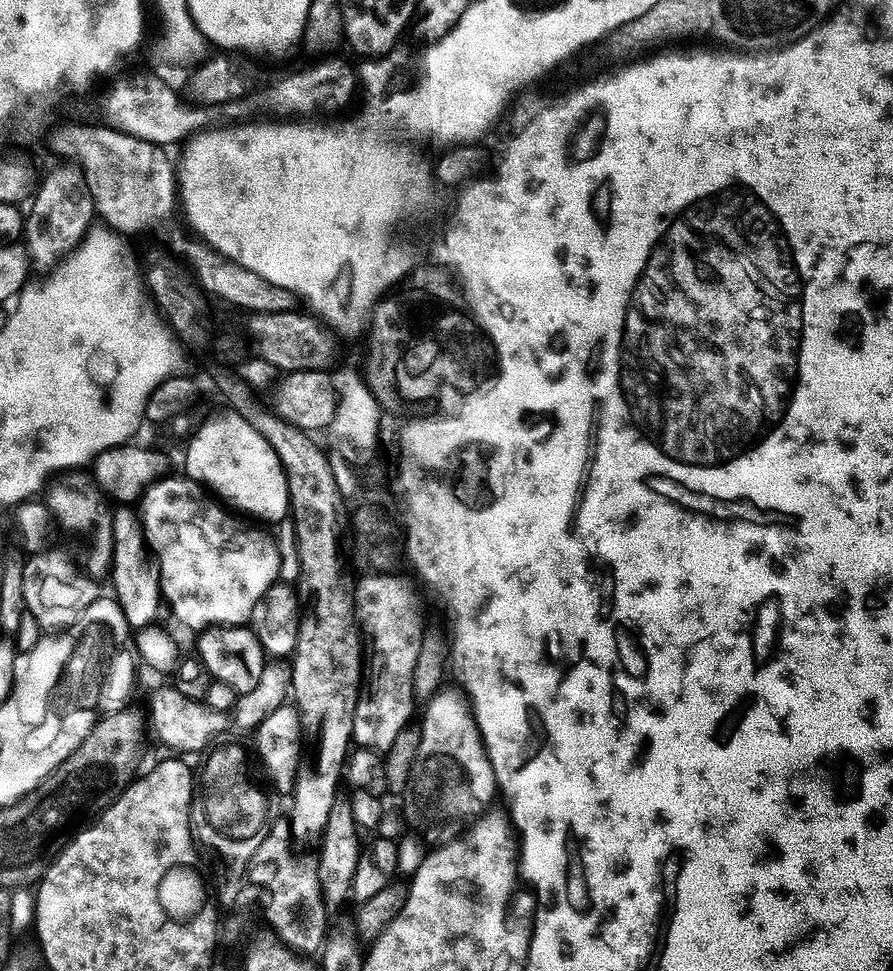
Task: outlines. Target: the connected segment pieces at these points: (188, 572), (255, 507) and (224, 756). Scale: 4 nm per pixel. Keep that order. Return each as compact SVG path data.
M168 479L156 480L151 486L144 488L142 493L143 529L152 540L153 538L160 540L161 544L158 567L163 599L172 607L173 614L188 628L203 630L209 627L208 612L216 615L217 625L243 625L247 621L244 619L252 611L257 611L268 588L278 580L280 547L276 545L275 539L271 535L268 537L262 529L247 528L240 521L243 519L239 515L233 514L223 503L209 498L199 487L189 486L183 479L182 481Z
M225 410L221 416L210 417L195 432L196 429L191 433L188 449L184 452L184 468L188 471L189 481L203 486L209 493L217 492L212 494L237 513L249 512L260 520L273 522L289 515L288 483L282 462L278 454L274 454L270 442L266 442L266 438L262 438L246 418Z
M224 744L214 748L209 751L211 754L204 764L204 772L200 778L200 784L206 789L208 796L210 818L228 834L248 836L258 828L262 820L260 812L264 808L267 795L252 782L248 772L248 758L240 745Z

